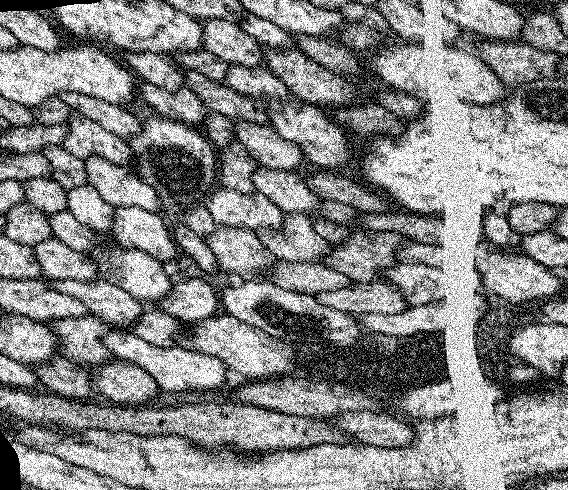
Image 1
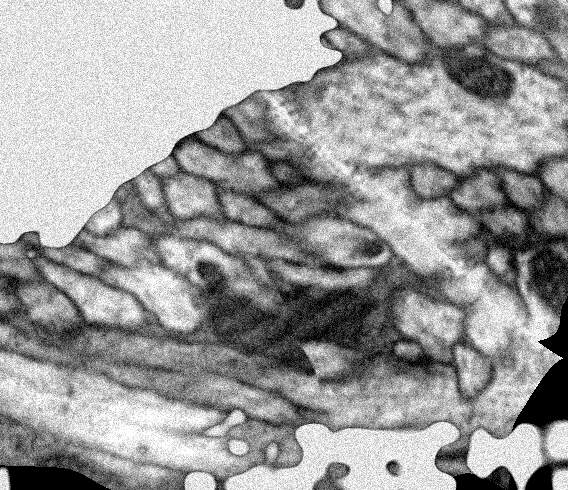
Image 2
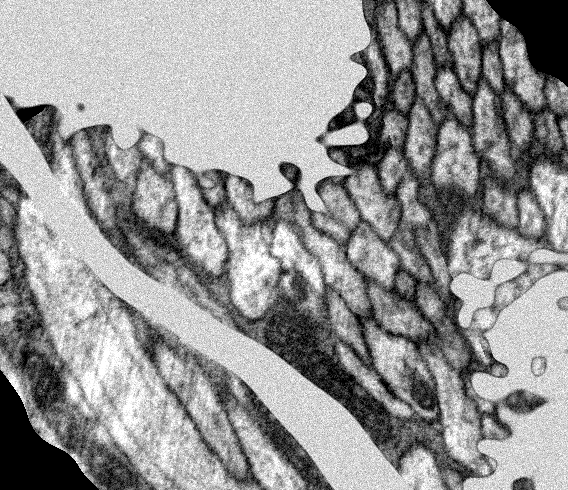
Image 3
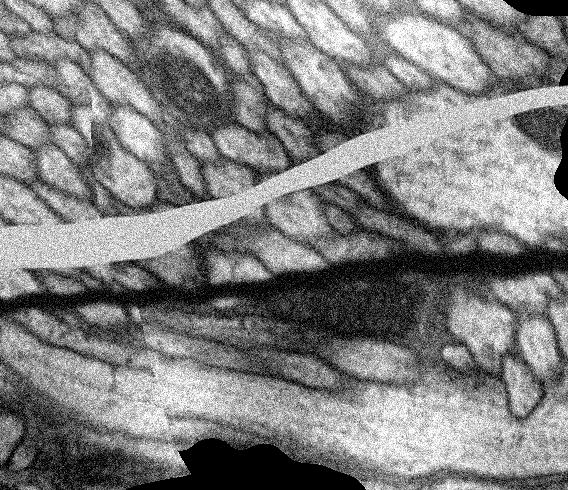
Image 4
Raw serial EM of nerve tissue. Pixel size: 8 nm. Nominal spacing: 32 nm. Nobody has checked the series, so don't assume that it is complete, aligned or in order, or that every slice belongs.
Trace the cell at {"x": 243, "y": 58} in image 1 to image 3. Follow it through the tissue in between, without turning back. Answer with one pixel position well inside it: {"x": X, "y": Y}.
{"x": 462, "y": 44}

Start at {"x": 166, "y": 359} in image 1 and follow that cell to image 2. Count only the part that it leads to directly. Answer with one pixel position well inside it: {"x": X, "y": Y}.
{"x": 102, "y": 307}

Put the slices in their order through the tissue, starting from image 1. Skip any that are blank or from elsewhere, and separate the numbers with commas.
1, 4, 2, 3

